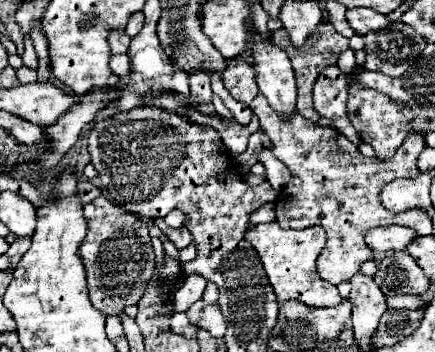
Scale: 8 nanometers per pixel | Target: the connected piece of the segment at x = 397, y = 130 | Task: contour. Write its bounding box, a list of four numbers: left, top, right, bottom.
[347,66,415,160]

